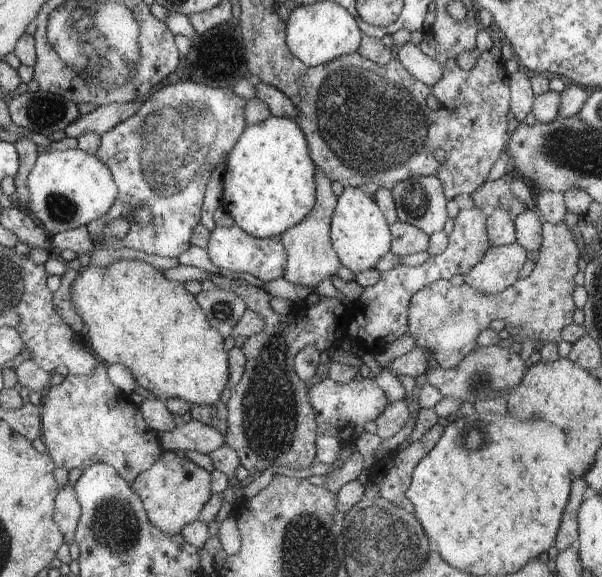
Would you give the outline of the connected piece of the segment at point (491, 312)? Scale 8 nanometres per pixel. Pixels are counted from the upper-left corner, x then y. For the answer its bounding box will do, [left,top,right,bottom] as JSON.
[409,221,584,368]

